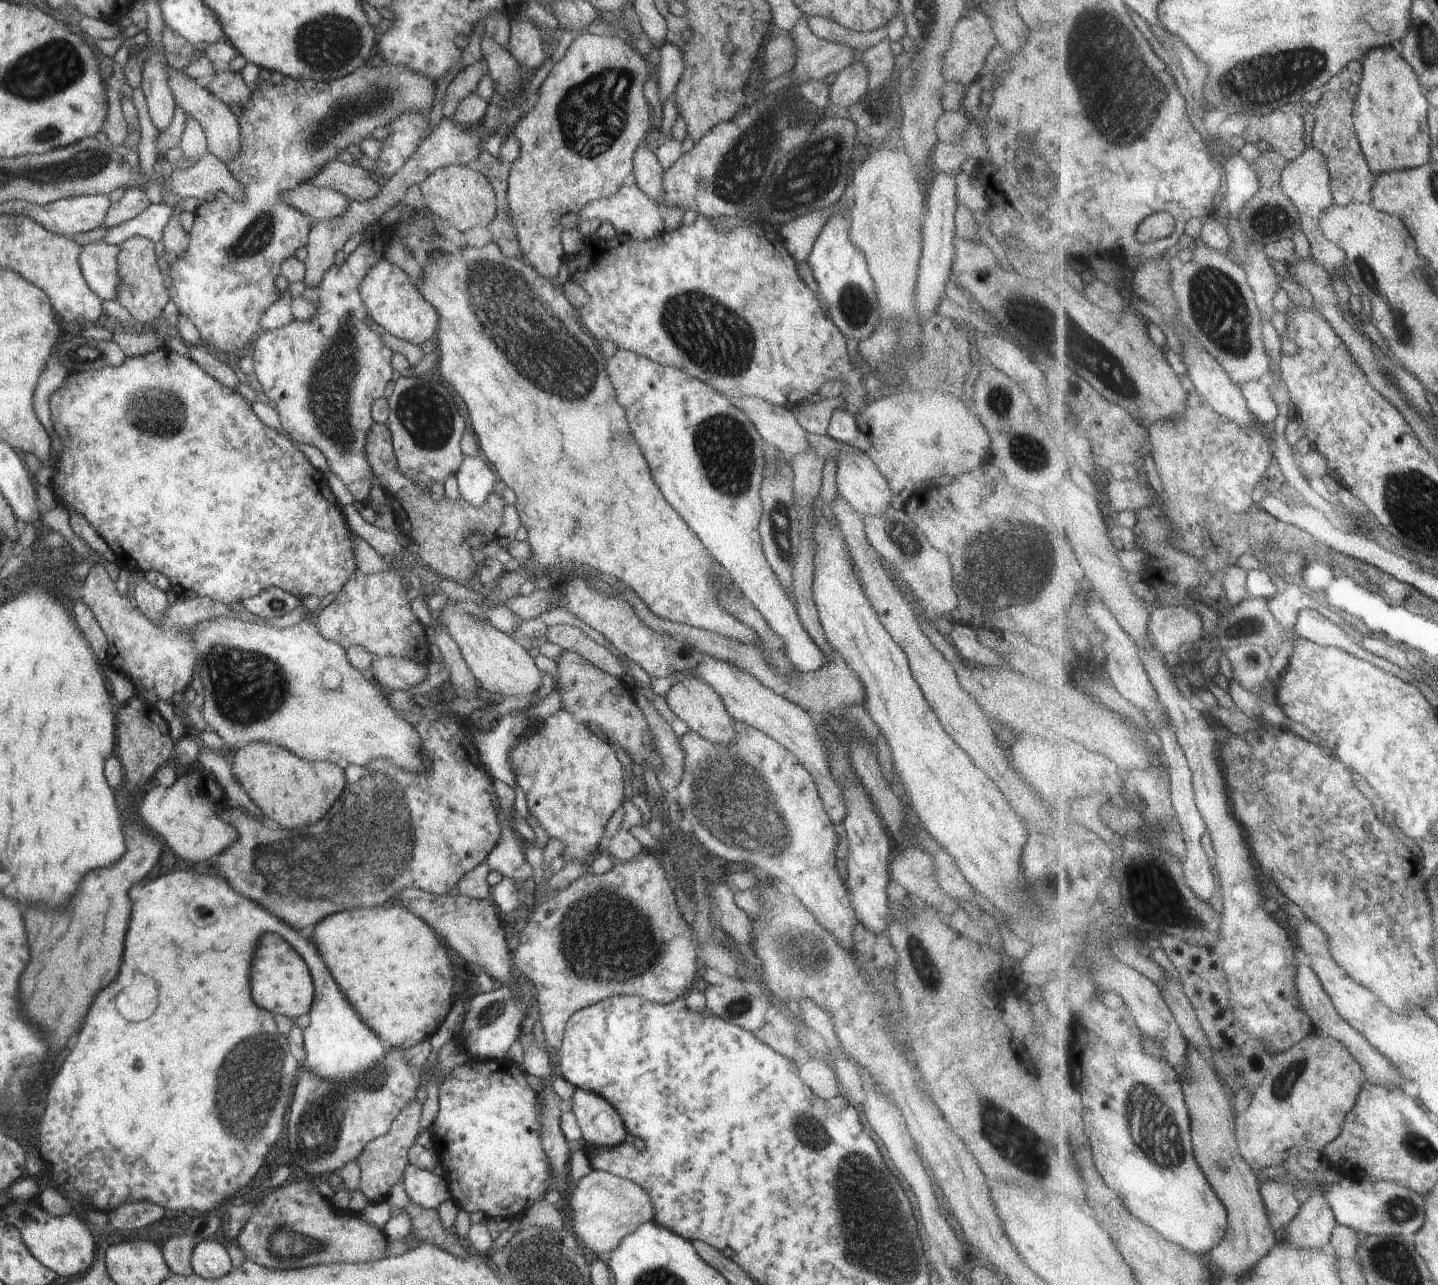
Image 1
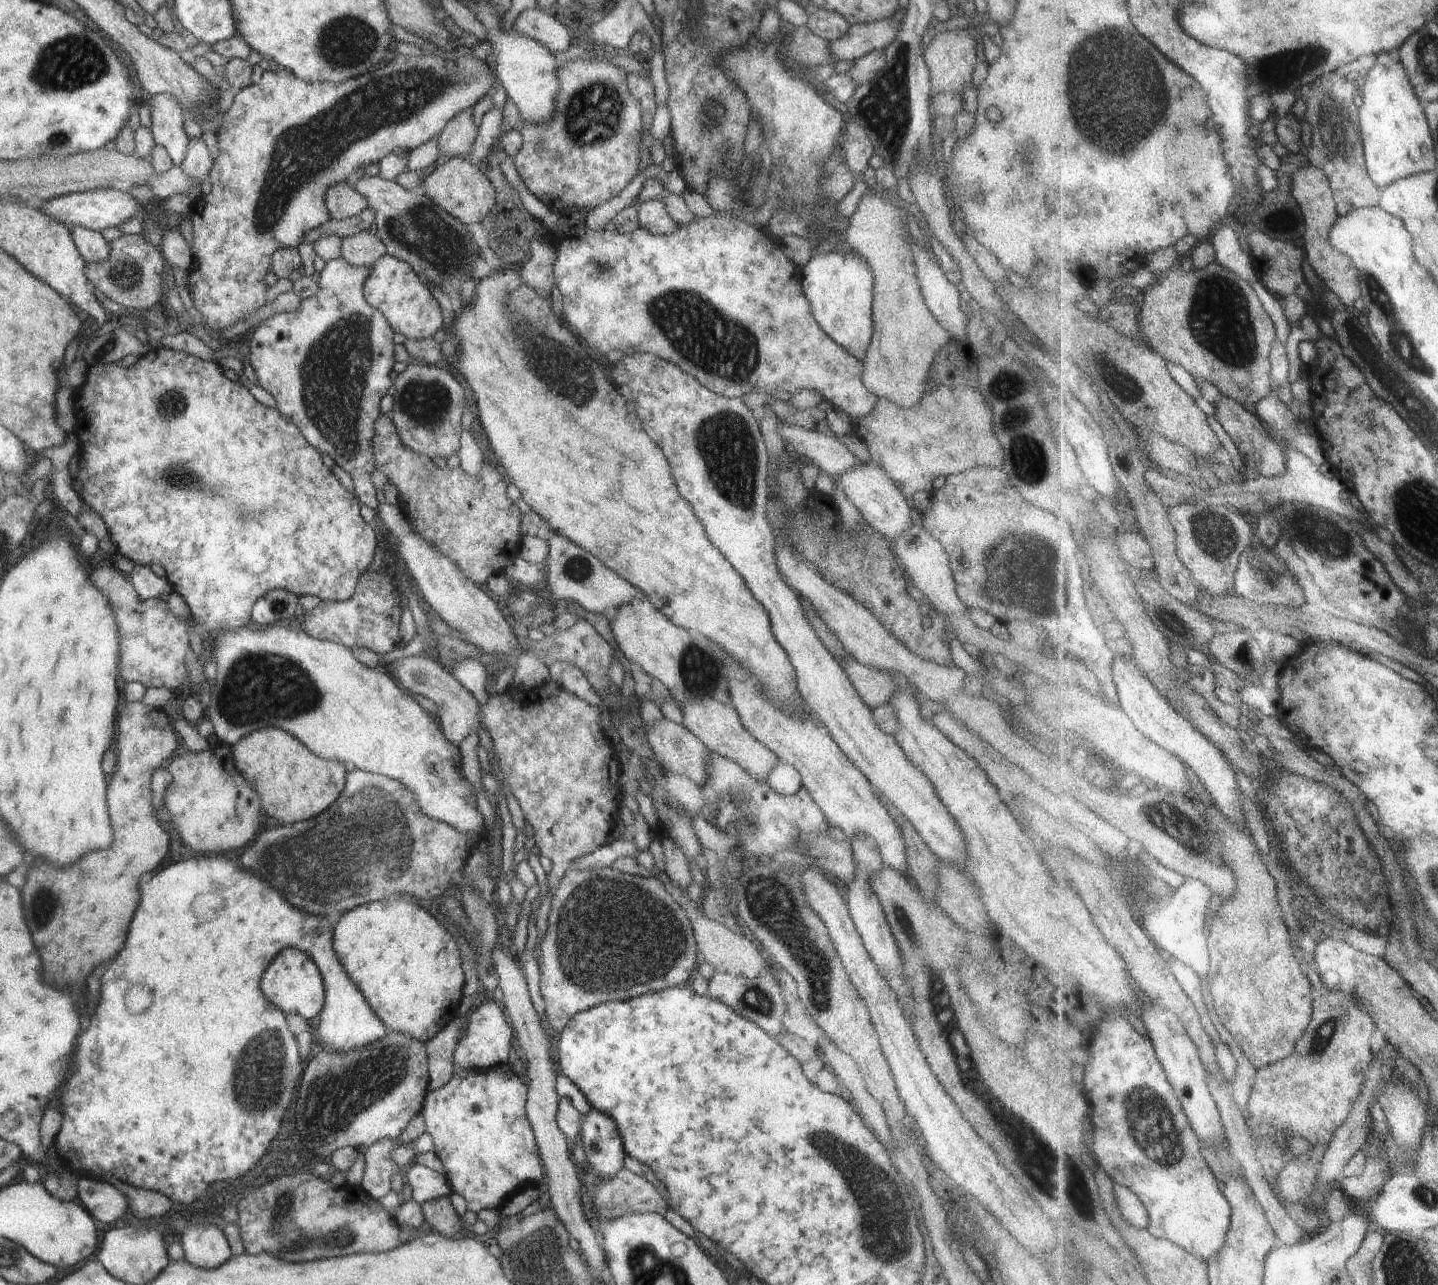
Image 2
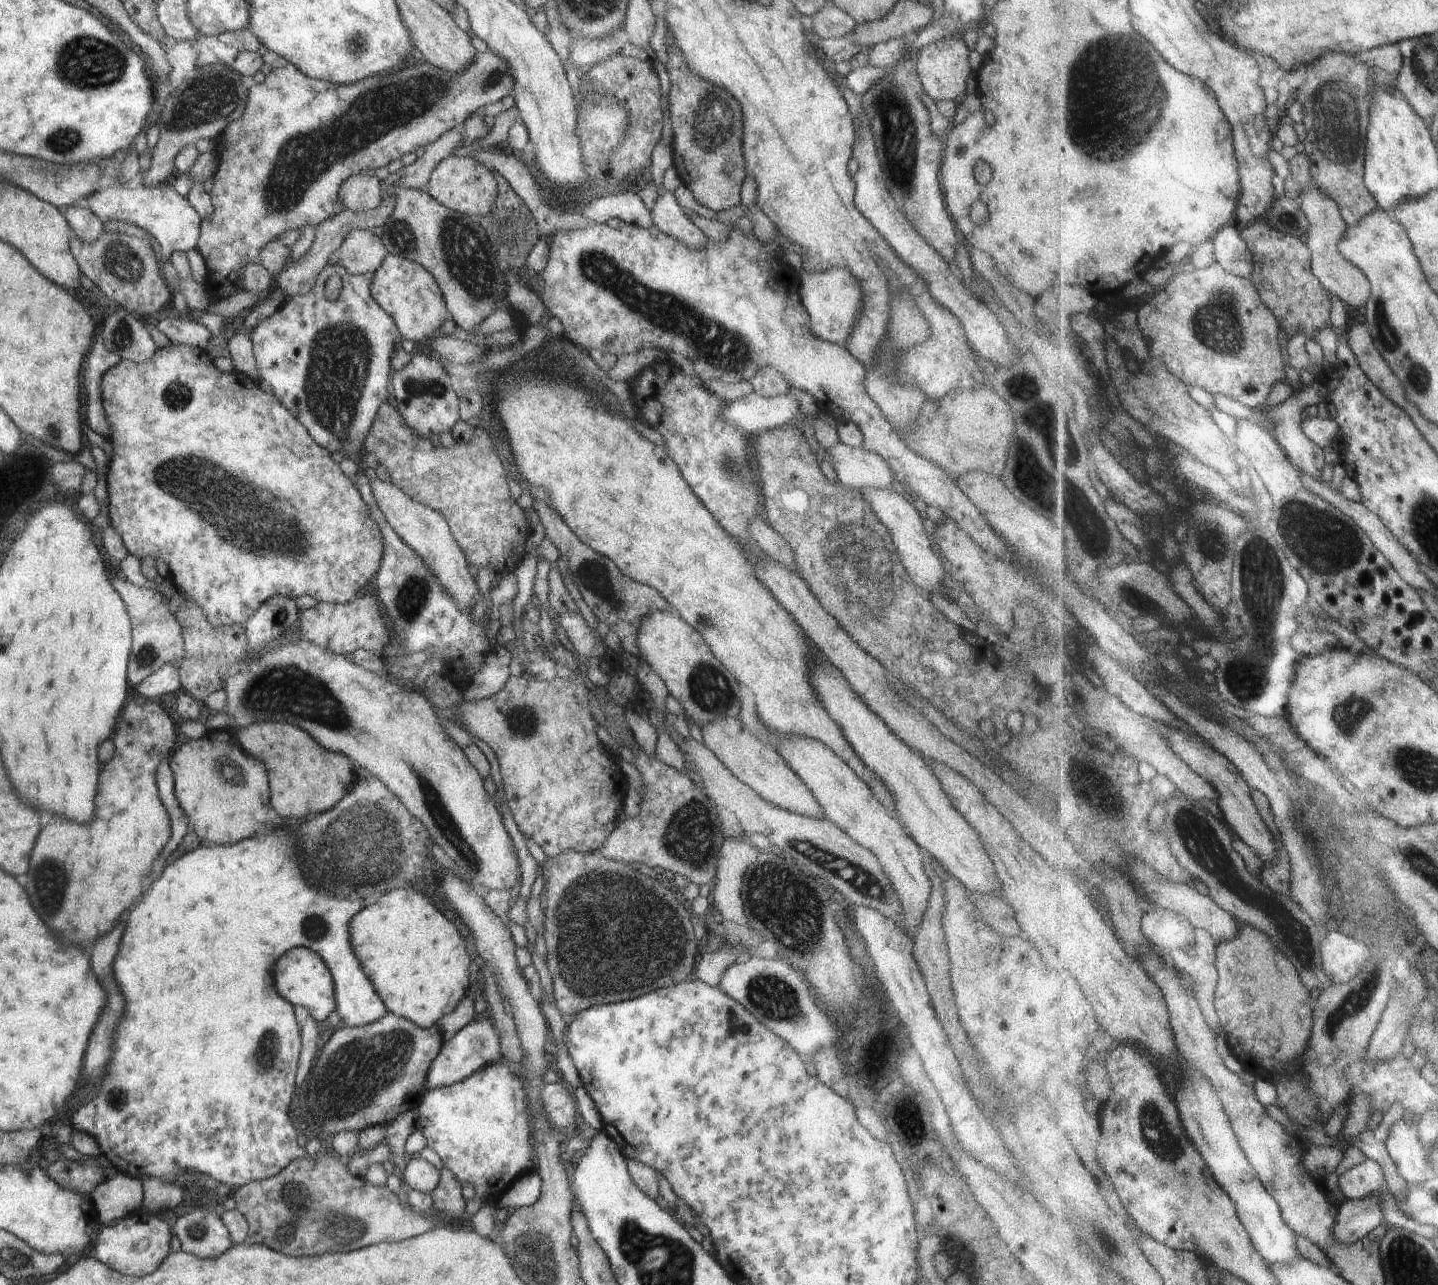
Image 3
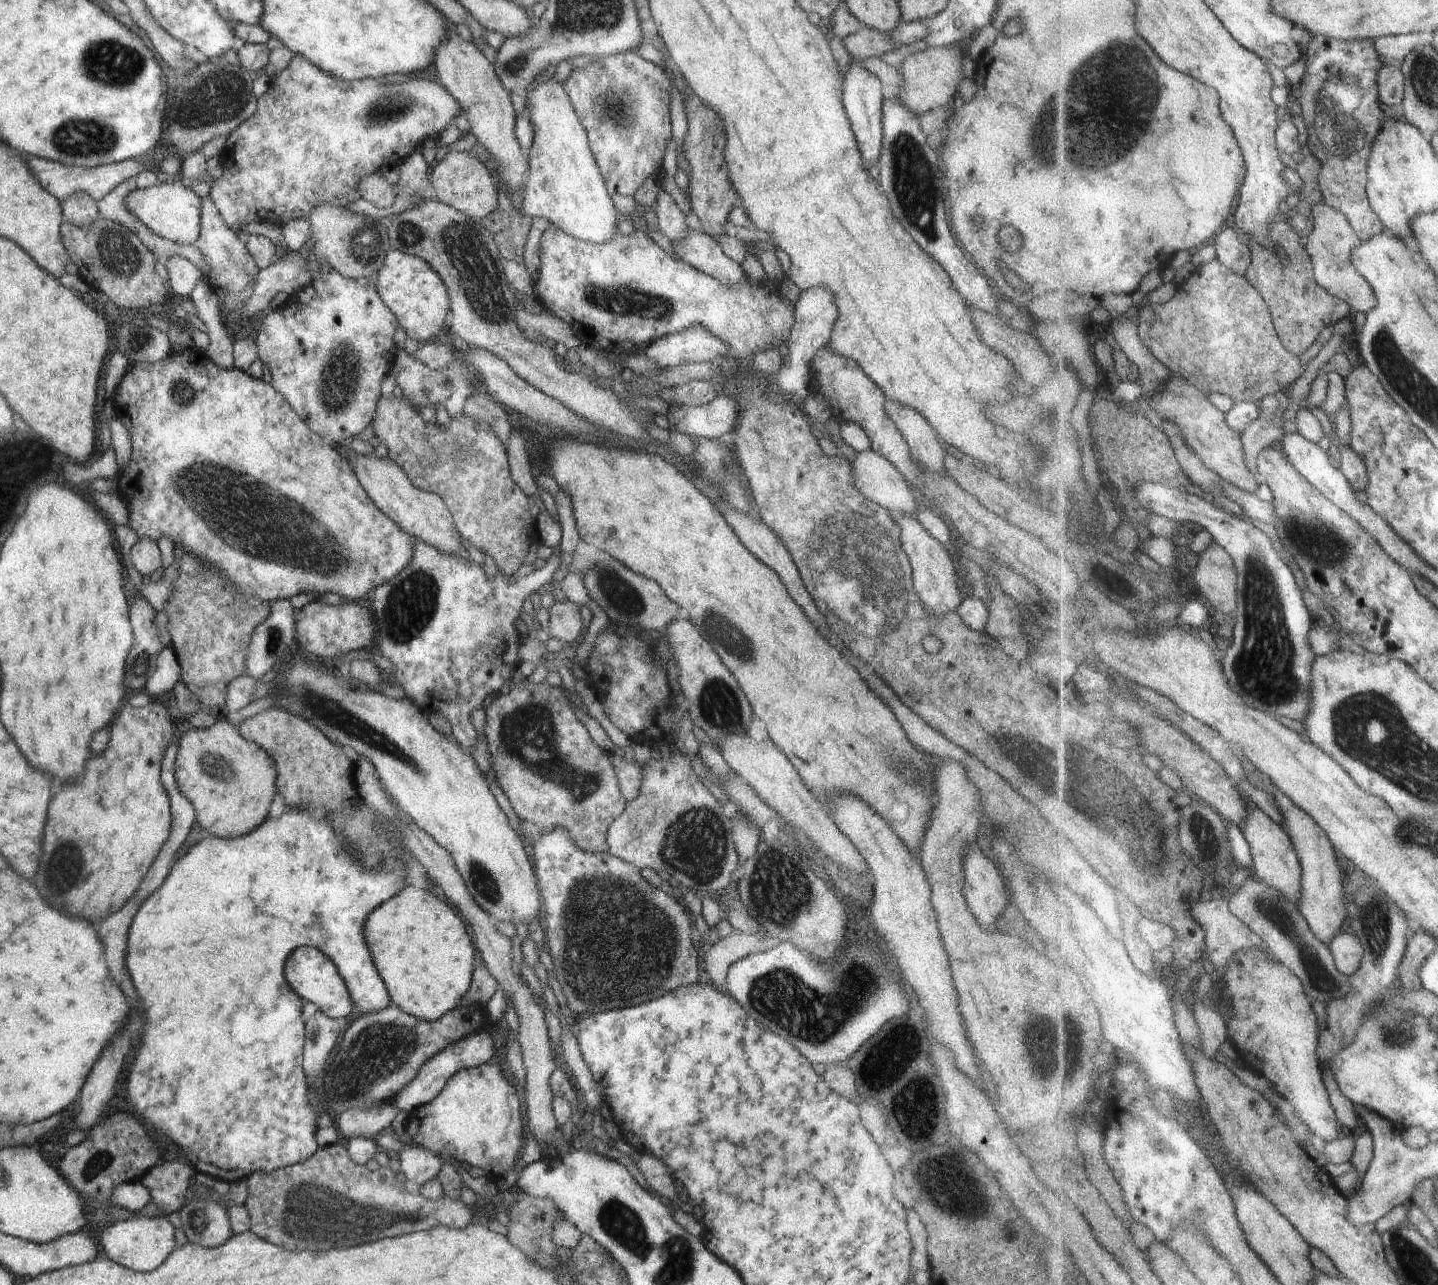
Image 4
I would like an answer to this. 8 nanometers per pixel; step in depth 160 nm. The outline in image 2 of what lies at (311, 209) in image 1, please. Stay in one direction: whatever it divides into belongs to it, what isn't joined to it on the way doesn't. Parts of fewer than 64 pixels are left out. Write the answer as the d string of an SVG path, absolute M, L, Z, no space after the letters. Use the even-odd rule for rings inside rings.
M349 182L336 183L325 192L325 205L332 219L349 219L360 214L367 206L367 200Z

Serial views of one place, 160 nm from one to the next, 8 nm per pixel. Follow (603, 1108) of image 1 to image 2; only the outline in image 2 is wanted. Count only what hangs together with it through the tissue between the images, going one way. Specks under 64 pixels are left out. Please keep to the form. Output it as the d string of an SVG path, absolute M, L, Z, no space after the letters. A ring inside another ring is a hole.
M594 1107L582 1117L578 1141L583 1146L588 1164L597 1171L598 1179L615 1177L624 1167L627 1154L614 1119Z

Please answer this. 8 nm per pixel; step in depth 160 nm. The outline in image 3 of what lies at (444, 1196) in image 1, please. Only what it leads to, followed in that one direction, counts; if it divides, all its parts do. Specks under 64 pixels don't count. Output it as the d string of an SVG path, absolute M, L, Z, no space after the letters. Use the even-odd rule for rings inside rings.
M418 1155L412 1156L399 1172L408 1189L421 1193L431 1193L441 1179L440 1171L428 1161L420 1159Z

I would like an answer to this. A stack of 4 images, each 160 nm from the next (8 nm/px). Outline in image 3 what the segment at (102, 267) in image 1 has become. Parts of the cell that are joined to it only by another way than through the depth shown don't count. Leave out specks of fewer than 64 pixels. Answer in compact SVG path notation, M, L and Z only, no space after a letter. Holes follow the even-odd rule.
M75 204L68 208L64 217L74 236L88 244L96 242L105 232L101 221L86 205Z

